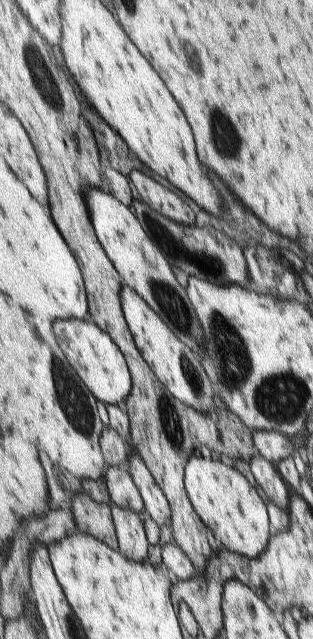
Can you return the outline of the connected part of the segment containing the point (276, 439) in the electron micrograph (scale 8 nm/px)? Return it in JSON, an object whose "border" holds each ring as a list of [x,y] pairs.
{"border":[[[254,430],[252,431],[252,439],[257,454],[274,465],[292,456],[295,449],[292,439],[275,431],[261,432],[261,430]]]}

